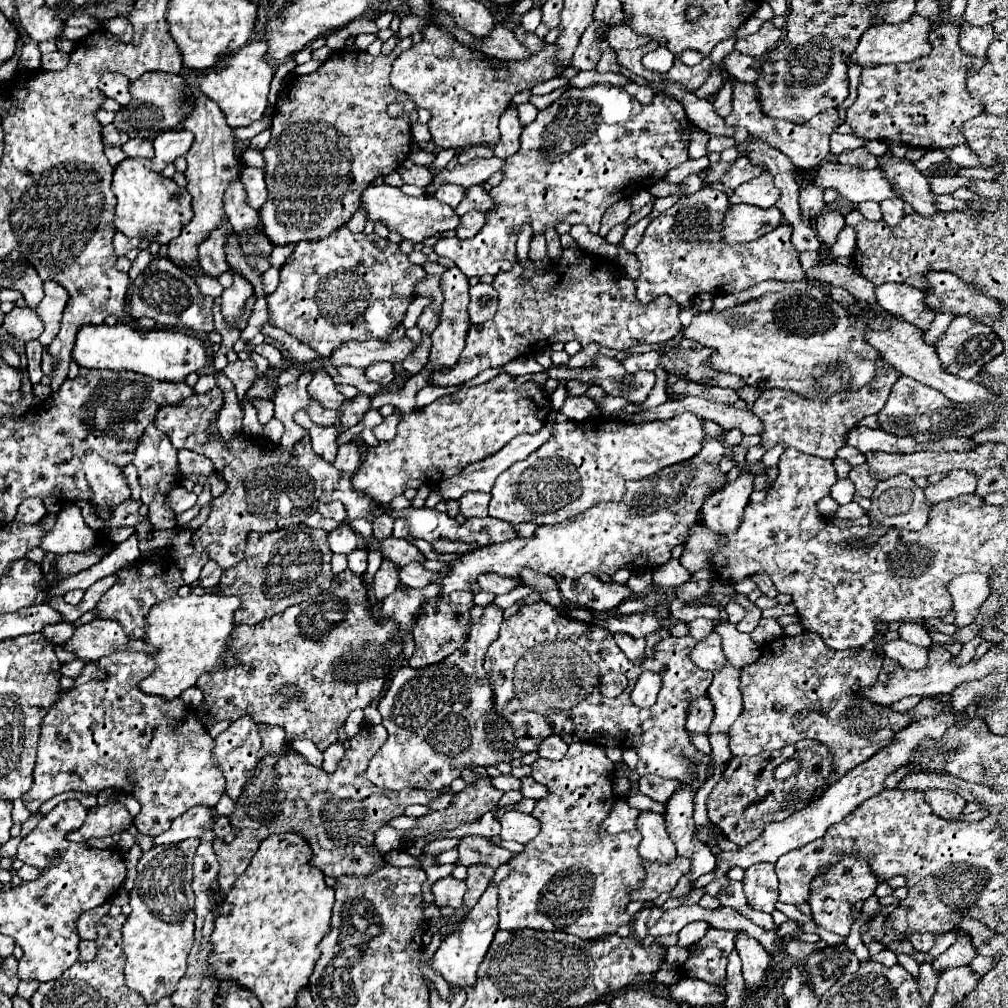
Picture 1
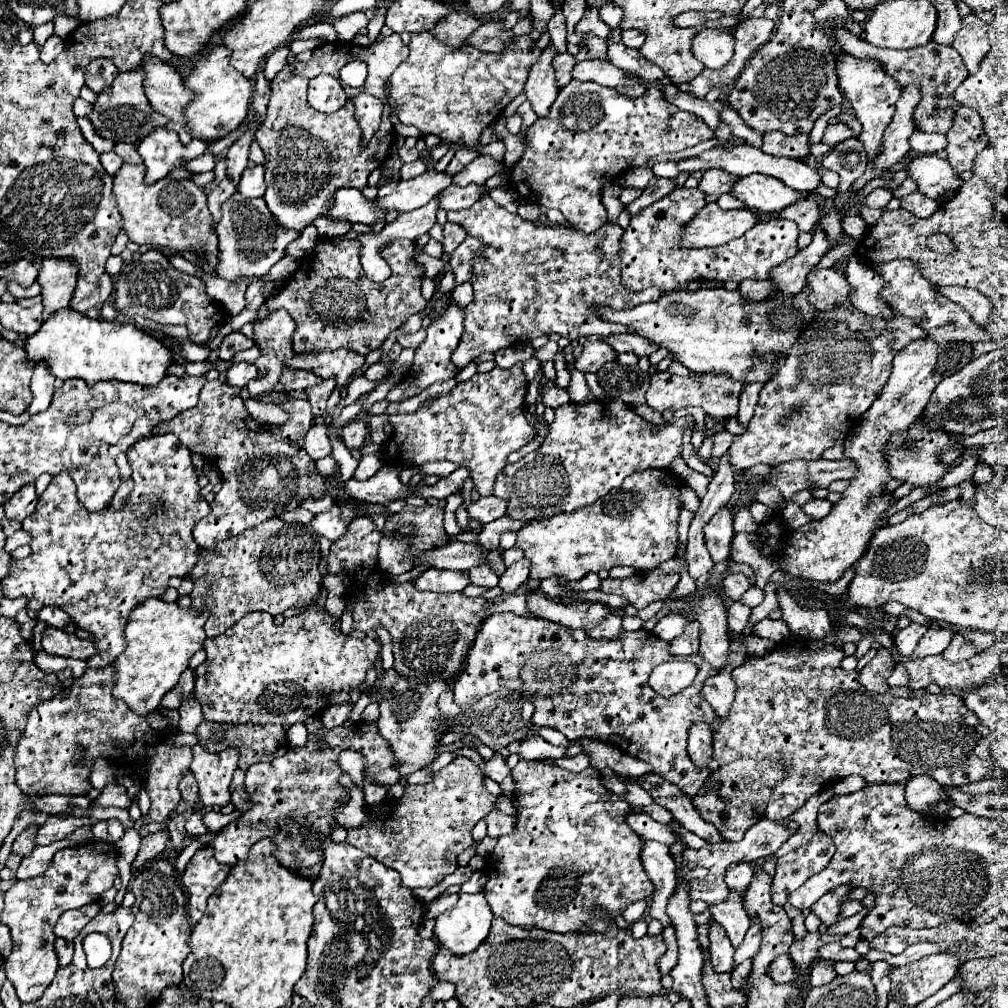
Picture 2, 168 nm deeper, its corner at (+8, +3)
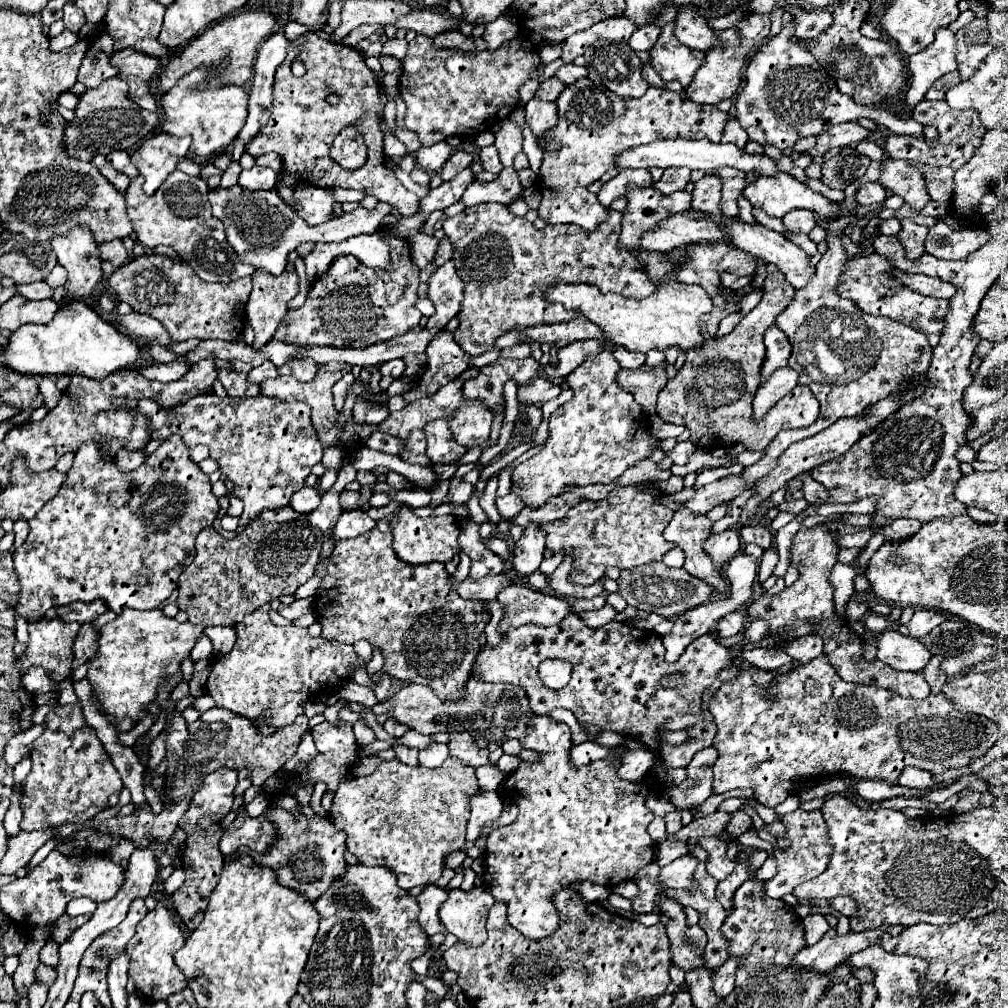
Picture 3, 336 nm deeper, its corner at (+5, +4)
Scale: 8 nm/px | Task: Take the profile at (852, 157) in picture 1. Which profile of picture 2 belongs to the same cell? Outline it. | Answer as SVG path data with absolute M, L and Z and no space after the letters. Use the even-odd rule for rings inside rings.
M854 137L838 143L824 159L822 159L822 167L836 171L840 175L840 185L838 185L838 193L846 195L854 183L856 177L860 177L866 169L868 157L866 157L866 149L862 149L862 143Z

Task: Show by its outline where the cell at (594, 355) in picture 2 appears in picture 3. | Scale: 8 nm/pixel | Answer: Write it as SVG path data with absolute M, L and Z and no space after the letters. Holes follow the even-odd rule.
M603 348L585 358L585 362L567 376L567 384L575 392L573 400L561 404L549 416L547 446L533 458L521 462L511 476L511 492L515 492L525 506L541 508L549 498L565 494L567 488L613 484L627 468L651 458L651 452L659 450L661 440L651 436L647 421L641 421L646 417L639 404L615 382L619 368L613 350Z

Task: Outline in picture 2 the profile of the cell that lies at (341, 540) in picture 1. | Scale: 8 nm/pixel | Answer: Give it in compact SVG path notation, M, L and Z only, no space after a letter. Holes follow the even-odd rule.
M334 505L334 509L330 509L330 511L326 511L326 513L314 515L314 519L312 519L310 525L314 527L314 531L316 531L318 535L326 537L326 539L332 541L332 543L346 533L346 525L344 525L344 521L340 519L340 507L338 507L338 505Z

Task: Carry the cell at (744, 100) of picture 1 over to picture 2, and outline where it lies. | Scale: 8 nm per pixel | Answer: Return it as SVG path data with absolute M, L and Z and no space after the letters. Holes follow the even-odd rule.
M778 131L766 133L762 151L768 155L776 155L776 157L808 157L808 153L810 153L808 135L788 137Z

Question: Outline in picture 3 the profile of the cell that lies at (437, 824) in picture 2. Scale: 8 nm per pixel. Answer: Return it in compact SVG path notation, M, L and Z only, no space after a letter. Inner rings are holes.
M449 756L439 768L411 768L399 760L383 762L371 776L353 778L339 786L331 806L331 822L337 830L347 834L347 848L361 864L391 868L397 874L397 884L403 890L411 890L415 886L435 884L445 870L447 854L453 850L465 850L465 824L471 812L469 802L479 792L481 788L475 770L459 762L455 756Z

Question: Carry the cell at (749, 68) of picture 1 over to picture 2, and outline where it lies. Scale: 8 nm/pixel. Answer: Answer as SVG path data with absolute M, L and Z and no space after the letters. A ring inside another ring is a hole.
M702 29L702 33L694 35L692 53L708 69L722 69L734 55L734 43L732 29Z

